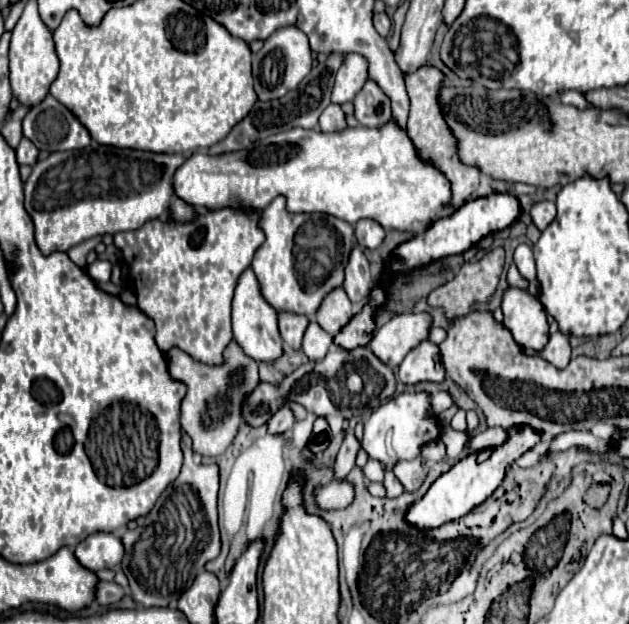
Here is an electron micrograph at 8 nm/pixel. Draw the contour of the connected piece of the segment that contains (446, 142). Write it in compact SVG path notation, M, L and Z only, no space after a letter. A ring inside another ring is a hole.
M427 63L423 67L419 67L419 71L413 71L411 75L405 75L407 93L409 93L409 99L411 99L407 131L409 131L409 137L413 139L419 155L423 159L431 161L433 165L437 165L447 175L447 179L451 181L451 191L453 191L451 207L459 207L461 203L471 199L471 195L477 191L481 171L477 167L465 165L459 159L457 139L455 139L455 135L451 135L451 129L447 127L447 121L443 119L443 109L439 107L439 95L437 93L439 93L439 87L443 85L443 79L445 79L445 73L439 71L433 65L427 65Z

